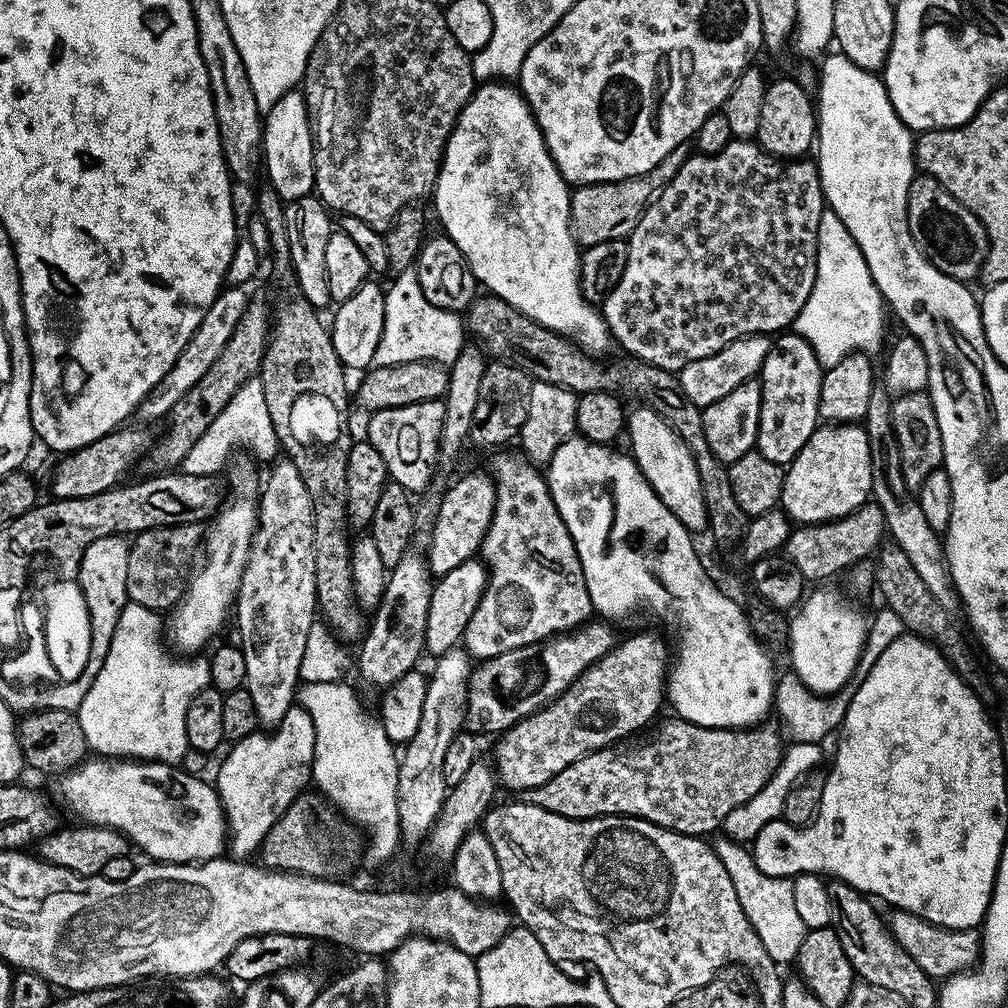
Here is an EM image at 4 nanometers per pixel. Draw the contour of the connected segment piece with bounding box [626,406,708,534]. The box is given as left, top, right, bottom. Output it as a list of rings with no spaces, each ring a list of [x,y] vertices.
[[[638,406],[627,413],[626,431],[632,443],[630,455],[642,470],[646,482],[662,498],[666,510],[682,522],[689,532],[699,534],[708,527],[706,502],[703,500],[702,486],[699,484],[698,469],[695,460],[687,449],[686,443],[664,420],[650,407]]]

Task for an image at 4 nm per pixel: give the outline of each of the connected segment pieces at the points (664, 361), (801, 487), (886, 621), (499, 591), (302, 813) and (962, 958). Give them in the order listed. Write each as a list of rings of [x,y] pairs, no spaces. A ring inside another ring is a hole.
[[[733,138],[725,148],[711,154],[693,154],[682,164],[682,170],[649,204],[634,230],[626,237],[628,257],[622,276],[602,301],[602,315],[608,323],[613,341],[625,348],[629,357],[643,360],[672,373],[679,373],[690,362],[706,358],[720,352],[730,342],[741,340],[743,336],[780,334],[787,326],[795,325],[796,315],[806,306],[810,290],[816,277],[816,247],[818,246],[818,226],[820,216],[826,211],[824,191],[820,185],[820,169],[808,158],[782,160],[764,151],[759,143],[748,138]]]
[[[824,422],[787,465],[779,507],[797,525],[824,524],[869,503],[871,494],[872,459],[866,430],[856,422]]]
[[[885,606],[879,607],[879,611],[873,614],[869,623],[867,638],[864,641],[862,654],[859,656],[858,666],[851,681],[838,692],[830,694],[819,694],[812,692],[805,686],[805,683],[798,678],[796,672],[786,670],[781,677],[777,677],[773,687],[773,705],[776,714],[784,726],[785,737],[797,744],[821,743],[830,733],[835,733],[842,721],[844,721],[846,710],[849,708],[857,685],[865,680],[875,662],[882,656],[882,652],[904,634],[903,624],[899,616],[894,611]],[[787,731],[787,732],[786,732]]]
[[[500,450],[493,455],[497,456],[492,460],[490,475],[496,486],[496,505],[479,551],[488,570],[488,586],[478,609],[474,610],[474,617],[467,623],[462,641],[463,649],[476,660],[497,657],[510,650],[541,643],[550,636],[571,633],[593,615],[578,550],[554,506],[545,473],[523,452],[508,451],[512,450]]]
[[[308,795],[297,796],[278,822],[274,822],[258,849],[259,863],[273,872],[298,872],[301,876],[332,878],[337,875],[336,852],[340,856],[352,856],[356,851],[359,853],[362,832],[356,824],[341,819],[336,808],[325,803],[319,795]]]
[[[896,910],[891,914],[893,916],[887,917],[886,923],[898,946],[902,946],[902,950],[906,950],[906,954],[910,954],[910,958],[914,958],[914,962],[918,962],[918,966],[922,966],[922,970],[926,970],[926,974],[937,981],[943,982],[959,972],[969,971],[980,960],[982,944],[973,929],[943,928],[913,912]]]

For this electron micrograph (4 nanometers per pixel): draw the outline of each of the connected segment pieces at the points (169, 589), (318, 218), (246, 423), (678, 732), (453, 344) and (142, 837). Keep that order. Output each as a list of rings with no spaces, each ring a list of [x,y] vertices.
[[[175,524],[169,528],[135,533],[128,549],[130,562],[126,562],[126,590],[129,601],[157,610],[175,608],[184,597],[184,590],[190,579],[190,569],[201,548],[200,524]]]
[[[309,194],[290,200],[284,204],[284,221],[286,234],[290,238],[290,258],[292,259],[291,273],[295,287],[317,310],[333,303],[330,298],[330,286],[326,282],[326,242],[330,242],[334,231],[334,220],[323,200],[315,194]]]
[[[259,378],[247,380],[230,398],[230,402],[226,402],[226,410],[222,410],[222,414],[218,414],[218,418],[210,422],[206,434],[202,434],[202,438],[194,442],[194,450],[186,454],[182,471],[195,476],[216,476],[223,473],[226,465],[233,459],[232,451],[242,447],[243,444],[252,447],[257,461],[272,462],[277,459],[278,445],[274,434],[274,422],[270,422],[270,410],[266,410],[266,390],[262,390]]]
[[[671,719],[645,744],[629,752],[603,748],[570,762],[550,782],[529,788],[527,803],[571,820],[637,816],[683,836],[707,837],[707,832],[723,825],[730,810],[738,810],[764,789],[780,769],[786,748],[780,745],[781,733],[765,726],[707,728],[689,720]]]
[[[415,271],[401,272],[393,280],[396,281],[387,285],[384,294],[386,318],[375,363],[379,366],[394,366],[402,362],[432,360],[435,364],[450,366],[465,346],[465,321],[455,312],[447,312],[426,302],[426,294],[422,294],[422,286],[418,286]]]
[[[88,758],[77,768],[73,768],[71,772],[65,772],[59,777],[60,780],[60,796],[64,799],[64,804],[77,816],[77,821],[83,822],[85,825],[97,824],[98,826],[106,826],[121,832],[123,836],[127,836],[133,845],[136,844],[142,851],[148,855],[147,859],[152,862],[162,864],[191,864],[193,862],[203,862],[205,860],[215,860],[221,855],[220,852],[226,848],[226,821],[224,819],[224,808],[220,804],[220,795],[216,793],[215,787],[211,783],[207,784],[207,779],[199,776],[192,776],[179,766],[170,764],[162,764],[159,762],[121,762],[116,758]]]

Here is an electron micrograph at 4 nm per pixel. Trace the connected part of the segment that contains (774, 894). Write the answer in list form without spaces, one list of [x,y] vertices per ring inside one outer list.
[[[725,836],[717,838],[719,839],[714,840],[712,844],[715,853],[730,875],[734,890],[737,891],[739,905],[762,939],[767,954],[777,964],[793,963],[807,932],[805,923],[795,909],[793,879],[762,874],[753,860],[751,851],[743,843]]]

